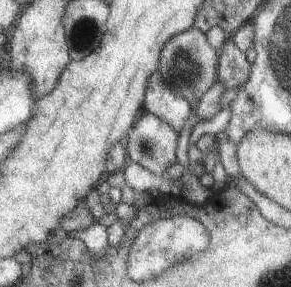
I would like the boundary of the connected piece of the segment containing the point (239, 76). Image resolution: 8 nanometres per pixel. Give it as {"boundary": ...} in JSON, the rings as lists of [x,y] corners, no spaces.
{"boundary":[[[228,39],[220,48],[219,80],[228,89],[244,86],[249,79],[251,65],[246,58],[246,50],[241,49],[232,39]]]}

